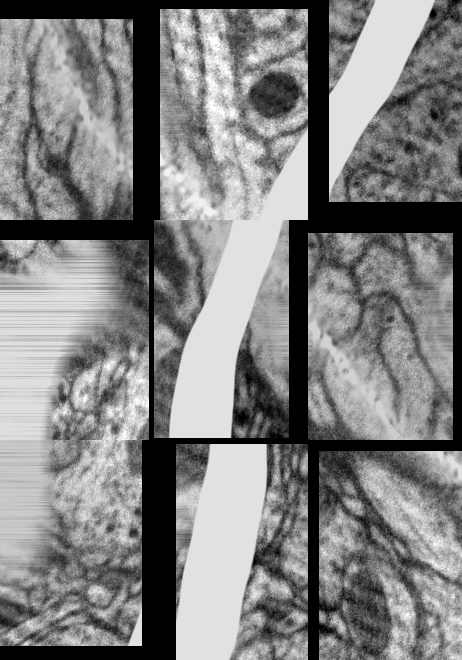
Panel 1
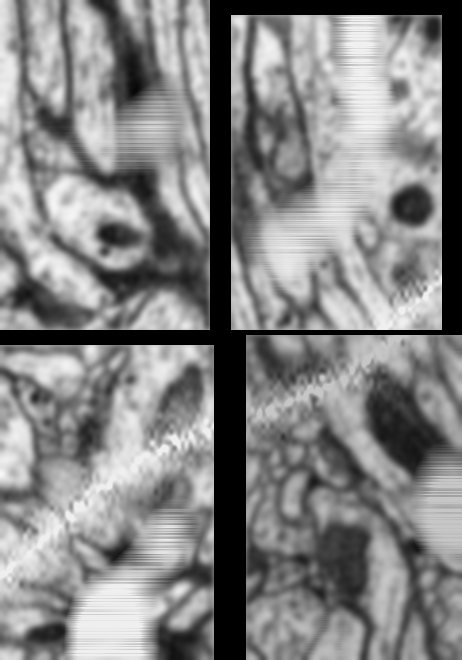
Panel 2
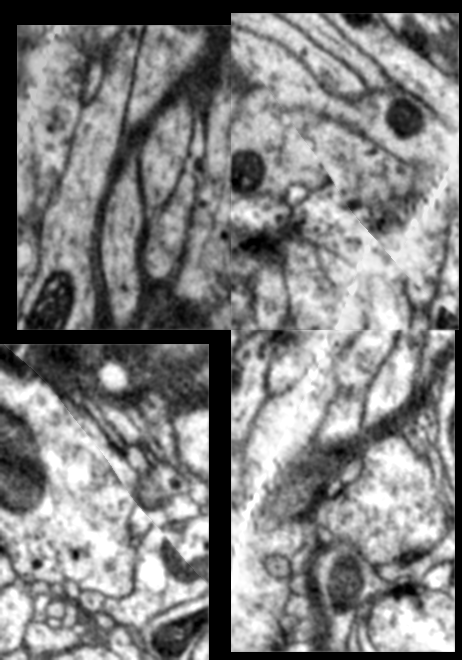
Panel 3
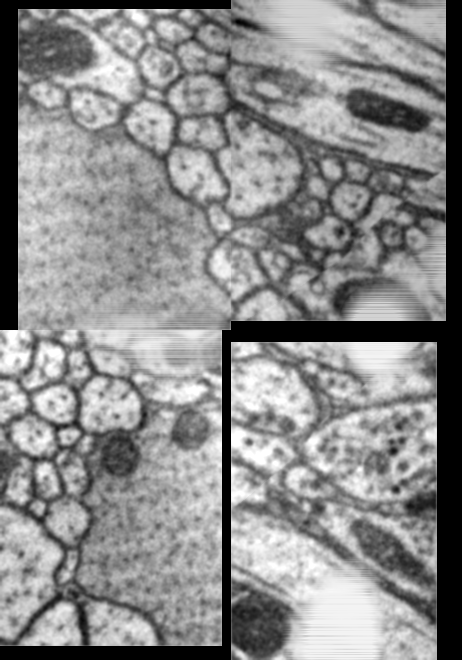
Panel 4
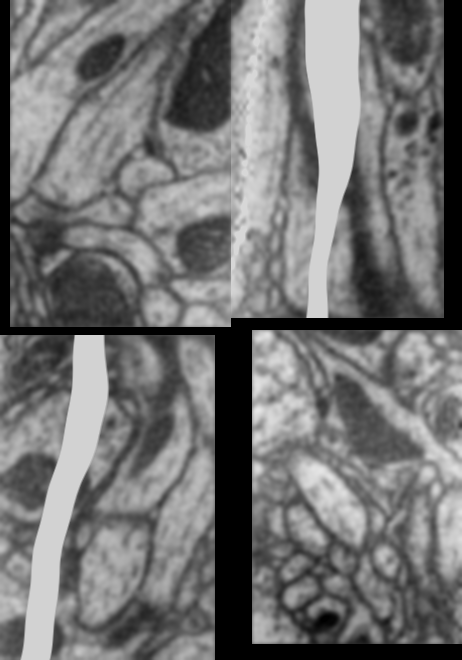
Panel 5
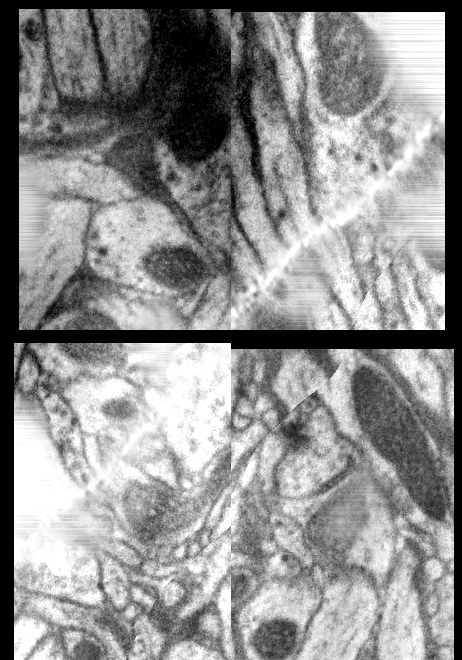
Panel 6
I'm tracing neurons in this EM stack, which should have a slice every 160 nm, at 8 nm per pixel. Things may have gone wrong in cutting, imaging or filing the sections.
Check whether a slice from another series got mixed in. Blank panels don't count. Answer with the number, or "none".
4

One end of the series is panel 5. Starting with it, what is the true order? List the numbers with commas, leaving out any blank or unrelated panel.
5, 6, 2, 1, 3

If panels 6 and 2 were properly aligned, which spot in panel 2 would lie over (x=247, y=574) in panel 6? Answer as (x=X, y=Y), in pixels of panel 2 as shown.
(x=261, y=575)

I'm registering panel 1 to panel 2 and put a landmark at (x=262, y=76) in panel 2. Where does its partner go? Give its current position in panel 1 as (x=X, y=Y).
(x=270, y=45)

